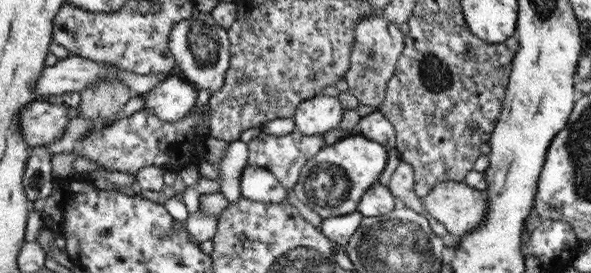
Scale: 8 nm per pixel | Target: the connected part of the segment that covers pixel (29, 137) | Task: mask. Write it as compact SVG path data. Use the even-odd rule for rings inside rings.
M36 99L21 110L19 127L29 147L39 147L60 139L70 119L65 105Z

